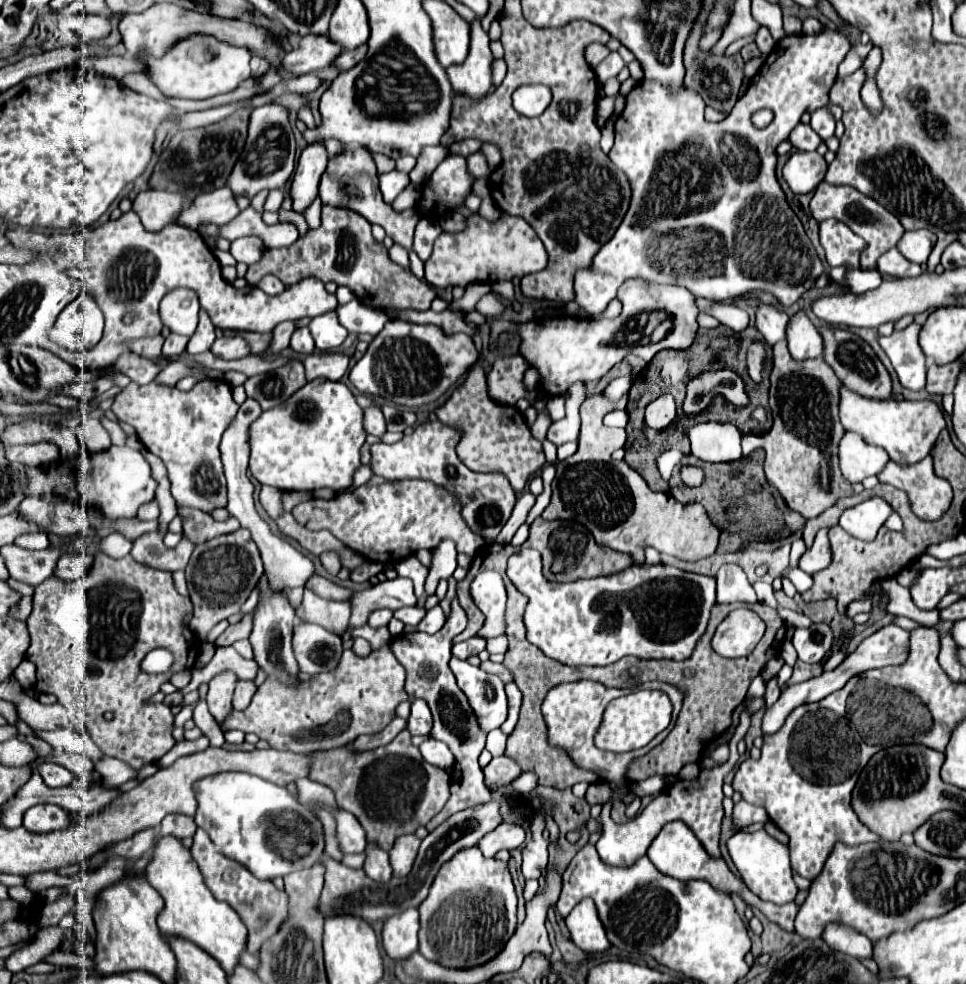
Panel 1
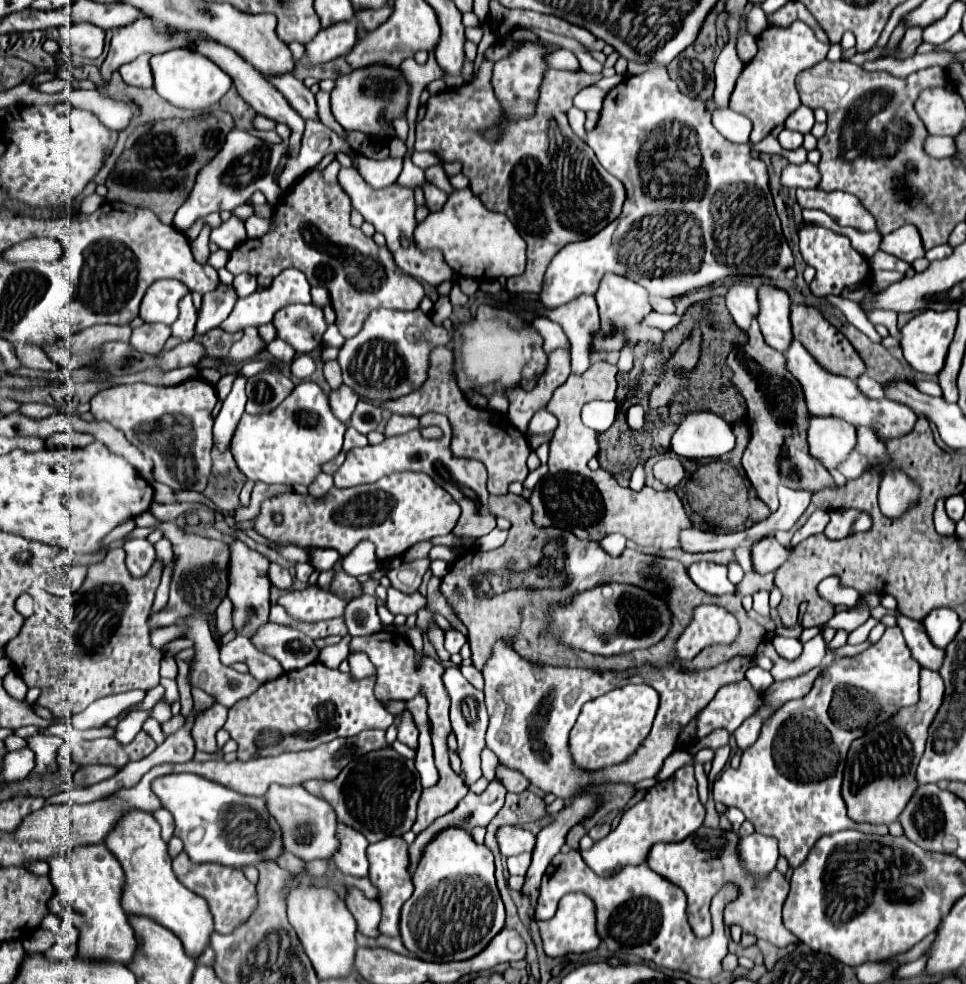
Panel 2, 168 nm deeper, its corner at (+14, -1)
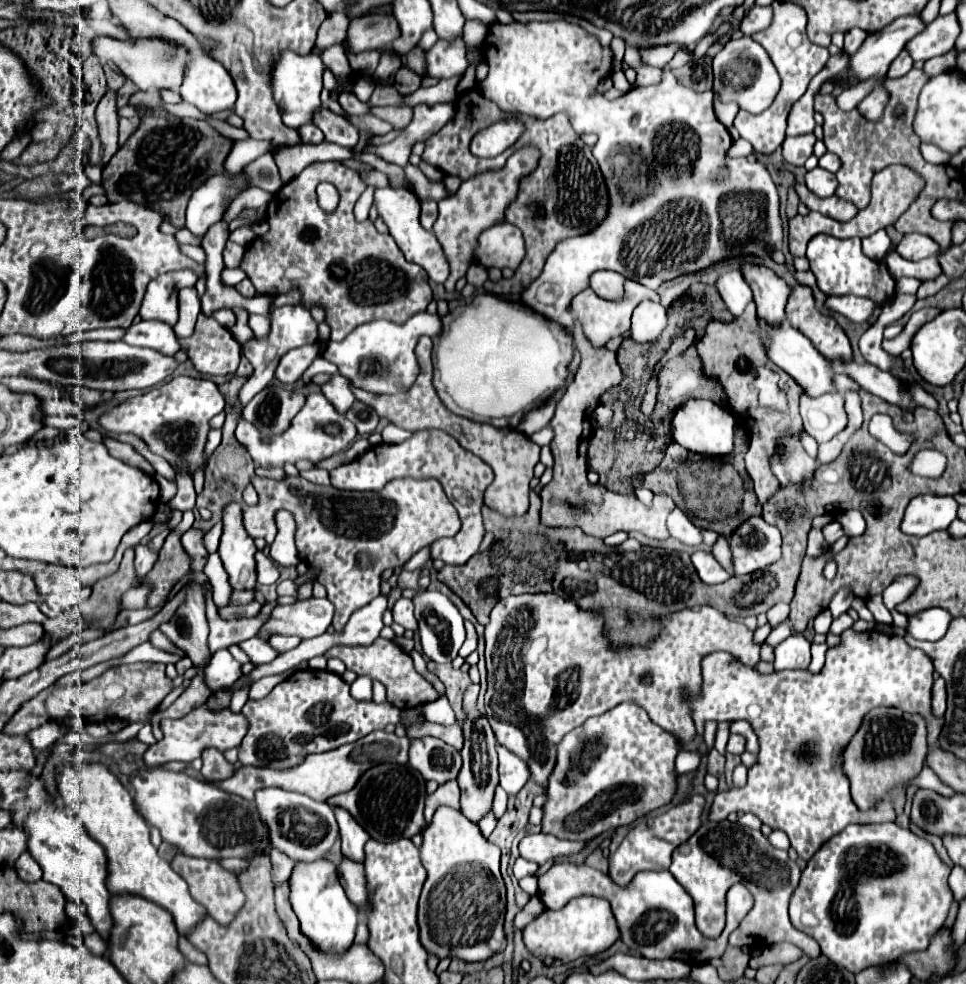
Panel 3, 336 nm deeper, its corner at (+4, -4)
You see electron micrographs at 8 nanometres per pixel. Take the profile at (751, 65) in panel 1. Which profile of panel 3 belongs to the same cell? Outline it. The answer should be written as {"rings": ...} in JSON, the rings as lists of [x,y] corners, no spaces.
{"rings":[[[714,99],[714,111],[716,111],[716,117],[730,129],[738,113],[738,107],[734,107],[734,103],[718,103],[718,99]]]}

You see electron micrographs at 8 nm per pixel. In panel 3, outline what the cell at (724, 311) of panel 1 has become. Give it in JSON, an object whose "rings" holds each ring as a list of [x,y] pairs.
{"rings":[[[626,279],[624,281],[624,297],[620,301],[608,301],[608,299],[602,299],[598,297],[592,289],[586,289],[582,293],[578,293],[574,299],[572,299],[572,313],[576,315],[576,319],[582,323],[582,329],[586,333],[586,337],[594,343],[594,345],[606,345],[608,339],[612,337],[624,337],[628,331],[630,331],[630,315],[634,311],[634,307],[642,301],[642,299],[653,300],[660,303],[660,296],[657,292],[650,290],[646,287],[642,287],[640,283],[632,281],[632,279]]]}

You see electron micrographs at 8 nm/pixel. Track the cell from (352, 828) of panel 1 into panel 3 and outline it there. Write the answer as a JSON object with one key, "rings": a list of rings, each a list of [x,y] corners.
{"rings":[[[264,787],[256,793],[256,807],[268,827],[270,845],[278,851],[284,851],[294,861],[314,861],[322,859],[326,851],[334,845],[338,837],[338,825],[334,819],[334,811],[328,803],[318,803],[302,793],[284,791]]]}

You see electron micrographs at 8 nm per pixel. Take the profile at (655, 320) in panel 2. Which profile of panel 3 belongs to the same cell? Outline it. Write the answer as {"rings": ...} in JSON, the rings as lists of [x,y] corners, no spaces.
{"rings":[[[640,301],[632,313],[632,329],[630,337],[638,343],[648,343],[660,337],[666,327],[666,309],[654,301]]]}

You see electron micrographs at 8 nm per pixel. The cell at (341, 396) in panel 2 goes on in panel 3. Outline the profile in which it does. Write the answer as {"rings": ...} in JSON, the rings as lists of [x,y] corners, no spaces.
{"rings":[[[332,375],[328,383],[320,385],[322,395],[336,407],[338,413],[346,413],[348,407],[356,401],[356,397],[350,391],[350,383],[342,375]]]}

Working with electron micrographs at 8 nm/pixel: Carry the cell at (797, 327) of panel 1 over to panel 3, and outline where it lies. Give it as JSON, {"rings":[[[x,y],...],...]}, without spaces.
{"rings":[[[742,263],[744,281],[750,285],[758,315],[770,323],[784,323],[784,307],[790,295],[790,287],[782,277],[764,265]]]}

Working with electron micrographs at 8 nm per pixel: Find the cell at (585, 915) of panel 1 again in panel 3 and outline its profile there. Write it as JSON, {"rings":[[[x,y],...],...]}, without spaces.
{"rings":[[[578,897],[558,911],[546,909],[522,929],[526,949],[544,965],[564,965],[578,957],[594,957],[606,951],[620,937],[610,903],[600,897]]]}

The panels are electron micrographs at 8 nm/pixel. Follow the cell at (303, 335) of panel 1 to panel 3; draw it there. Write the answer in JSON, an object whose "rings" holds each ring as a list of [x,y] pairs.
{"rings":[[[302,345],[294,351],[288,351],[286,355],[282,355],[276,367],[276,379],[284,385],[296,383],[318,355],[320,355],[318,345]]]}

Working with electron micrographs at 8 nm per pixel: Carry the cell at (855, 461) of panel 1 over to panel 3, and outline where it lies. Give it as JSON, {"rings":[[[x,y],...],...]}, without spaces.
{"rings":[[[802,391],[800,395],[800,415],[804,429],[818,441],[828,441],[838,431],[846,427],[844,397],[842,393],[824,393],[820,397],[810,397]]]}

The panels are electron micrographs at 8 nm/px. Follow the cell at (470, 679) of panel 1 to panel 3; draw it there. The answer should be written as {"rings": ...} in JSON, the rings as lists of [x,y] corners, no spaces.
{"rings":[[[470,685],[466,689],[464,695],[464,709],[468,713],[468,719],[464,721],[462,729],[464,729],[464,747],[462,747],[462,771],[458,775],[458,787],[460,787],[460,811],[462,815],[466,815],[472,823],[478,823],[484,815],[488,815],[492,811],[492,799],[494,799],[494,791],[498,785],[498,757],[494,751],[496,745],[496,737],[494,731],[488,725],[488,719],[480,717],[480,713],[476,711],[476,697],[478,697],[478,685]]]}

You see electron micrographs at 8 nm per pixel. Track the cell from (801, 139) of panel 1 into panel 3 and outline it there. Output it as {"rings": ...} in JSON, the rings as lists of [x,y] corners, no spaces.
{"rings":[[[814,133],[800,135],[800,137],[786,137],[782,143],[784,161],[790,165],[804,165],[806,159],[812,155],[814,143],[816,143]]]}

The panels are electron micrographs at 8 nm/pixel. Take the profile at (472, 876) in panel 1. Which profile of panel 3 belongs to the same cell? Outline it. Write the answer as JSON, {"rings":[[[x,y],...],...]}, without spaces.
{"rings":[[[438,807],[432,823],[422,831],[420,861],[428,873],[424,883],[420,905],[418,905],[418,925],[420,941],[428,953],[442,957],[458,957],[464,961],[486,961],[494,953],[504,951],[504,913],[506,913],[506,887],[500,875],[500,849],[482,837],[478,825],[470,823],[458,809]]]}

